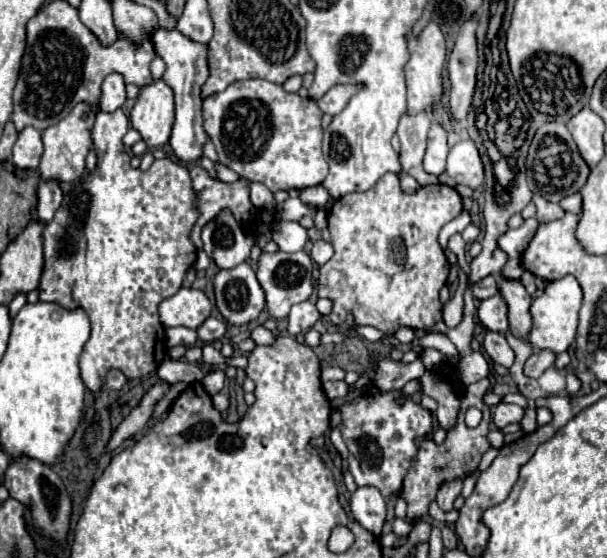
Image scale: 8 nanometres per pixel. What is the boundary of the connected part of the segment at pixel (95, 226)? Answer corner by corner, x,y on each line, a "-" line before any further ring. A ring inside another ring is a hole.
116,109
112,113
98,111
96,123
92,127
92,143
94,143
94,151
98,155
98,165
96,165
94,171
90,171
82,179
82,183
80,183
82,193
80,195
68,193
64,197
64,201
62,201
60,209
56,211
54,219
44,225
44,233
42,233
42,239
44,239
44,273
42,273
42,279
40,279
40,301
58,303
58,305
68,307
68,309
72,309
72,305
80,305
88,313
90,323
92,323
92,333
90,333
90,339
86,341
84,351
80,355
80,373
82,373
82,379
84,379
86,387
92,389
92,391
98,391
102,387
108,369
120,369
128,379
136,379
136,377
148,375
150,371
154,371
158,367
158,363
164,361
166,339
164,339
164,327
162,327
162,323
158,319
158,305
164,299
168,299
168,297
172,297
172,295
176,295
180,291
186,271
196,261
196,247
190,241
190,231
192,231
196,219
200,217
200,211
198,211
198,193
192,187
192,179
188,175
188,167
182,165
180,161
174,161
172,157
155,159
146,173
140,171
139,168
132,167
130,165
130,155
124,151
124,143
122,143
122,137
126,135
126,131
128,131
128,117
124,115
122,109

